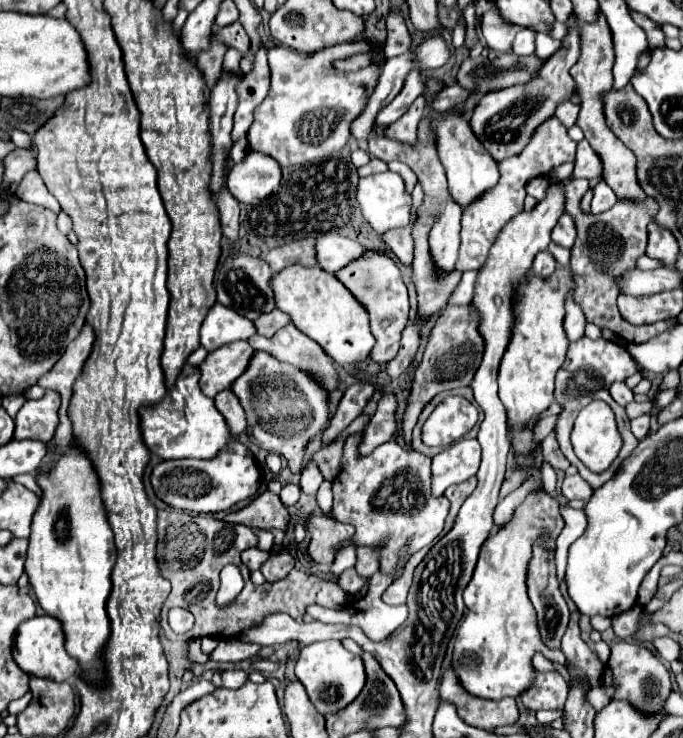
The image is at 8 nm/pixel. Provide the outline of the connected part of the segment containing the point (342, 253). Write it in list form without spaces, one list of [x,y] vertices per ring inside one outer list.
[[[321,234],[317,238],[317,260],[319,266],[331,274],[367,254],[365,246],[357,240],[351,240],[341,234]]]

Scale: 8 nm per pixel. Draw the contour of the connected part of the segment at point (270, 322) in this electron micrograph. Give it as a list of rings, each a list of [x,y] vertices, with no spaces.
[[[273,310],[269,314],[263,314],[255,320],[255,328],[257,328],[257,334],[261,336],[273,336],[279,328],[291,324],[291,318],[287,318],[287,314],[283,314],[281,310]]]

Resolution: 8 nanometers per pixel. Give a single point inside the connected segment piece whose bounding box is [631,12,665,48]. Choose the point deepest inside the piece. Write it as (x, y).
(656, 38)

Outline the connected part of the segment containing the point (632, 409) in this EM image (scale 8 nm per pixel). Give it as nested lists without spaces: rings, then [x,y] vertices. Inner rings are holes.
[[[632,401],[626,406],[626,413],[630,420],[638,416],[650,413],[652,408],[652,401],[636,402]]]

